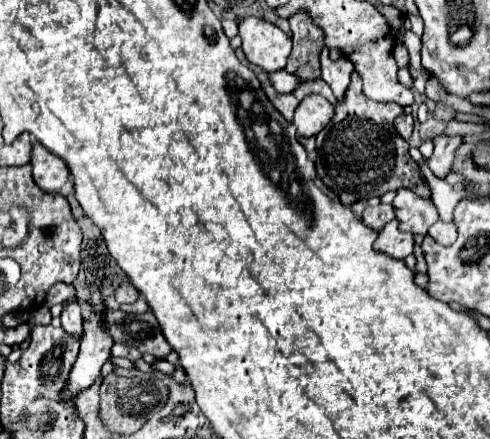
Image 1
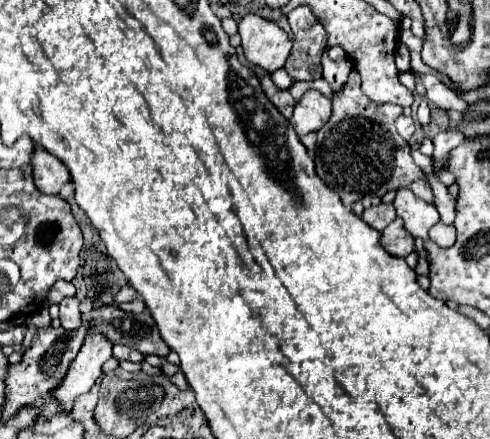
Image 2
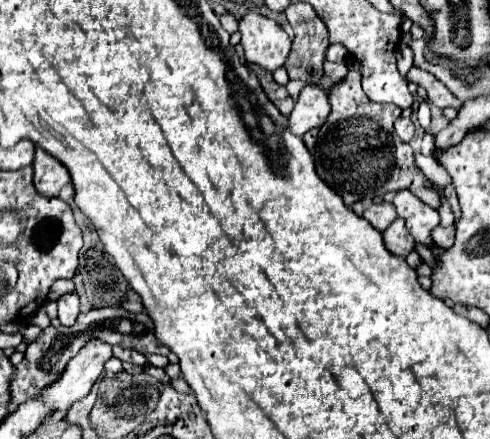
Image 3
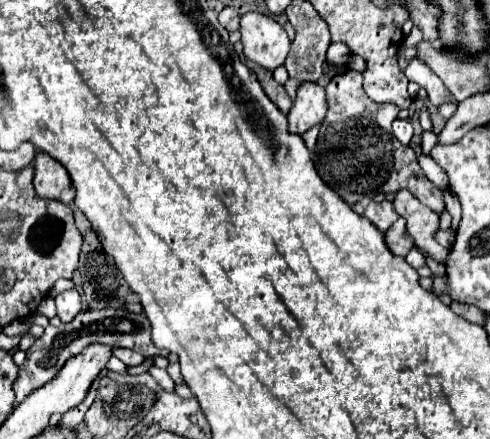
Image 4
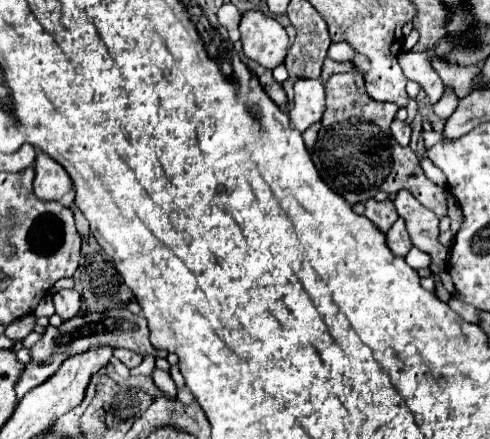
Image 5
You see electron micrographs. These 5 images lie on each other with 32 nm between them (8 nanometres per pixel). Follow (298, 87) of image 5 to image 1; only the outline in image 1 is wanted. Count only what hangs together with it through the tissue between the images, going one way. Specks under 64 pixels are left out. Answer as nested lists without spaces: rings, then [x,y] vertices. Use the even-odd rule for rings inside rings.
[[[312,94],[304,98],[296,108],[292,124],[296,126],[300,136],[310,138],[310,136],[316,136],[322,128],[326,128],[332,116],[334,116],[334,106],[324,96]]]

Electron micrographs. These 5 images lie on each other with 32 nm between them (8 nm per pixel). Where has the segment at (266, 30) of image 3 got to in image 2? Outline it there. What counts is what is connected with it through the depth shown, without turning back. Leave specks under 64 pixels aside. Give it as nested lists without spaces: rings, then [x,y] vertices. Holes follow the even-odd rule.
[[[256,14],[244,16],[238,28],[248,62],[264,68],[266,72],[276,72],[278,68],[284,68],[292,42],[282,28]]]

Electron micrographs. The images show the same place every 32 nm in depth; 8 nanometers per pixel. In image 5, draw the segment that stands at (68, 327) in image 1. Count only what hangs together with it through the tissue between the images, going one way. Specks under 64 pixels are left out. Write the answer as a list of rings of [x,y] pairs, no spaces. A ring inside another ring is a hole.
[[[60,290],[54,294],[56,314],[66,322],[72,320],[80,312],[80,294],[76,290]]]

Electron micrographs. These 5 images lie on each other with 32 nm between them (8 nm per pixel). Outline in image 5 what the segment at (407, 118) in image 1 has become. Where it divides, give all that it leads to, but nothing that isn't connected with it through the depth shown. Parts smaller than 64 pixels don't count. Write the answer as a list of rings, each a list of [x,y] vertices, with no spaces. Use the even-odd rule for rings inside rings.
[[[394,120],[394,122],[392,122],[392,136],[394,136],[402,146],[408,146],[410,134],[412,134],[412,128],[410,128],[408,122],[400,122],[400,120]]]

